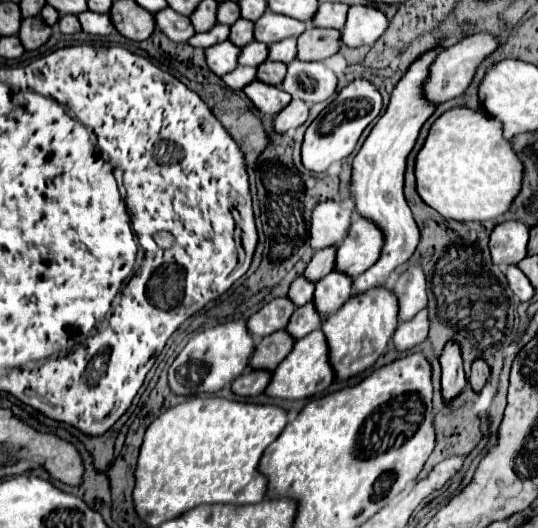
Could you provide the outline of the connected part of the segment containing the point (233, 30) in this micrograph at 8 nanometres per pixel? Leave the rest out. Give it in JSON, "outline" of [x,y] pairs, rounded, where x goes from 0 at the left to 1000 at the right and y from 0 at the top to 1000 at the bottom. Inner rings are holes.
{"outline":[[[442,36],[435,47],[428,47],[428,70],[424,70],[439,89],[454,89],[454,81],[472,78],[468,74],[468,44],[461,36]]]}

